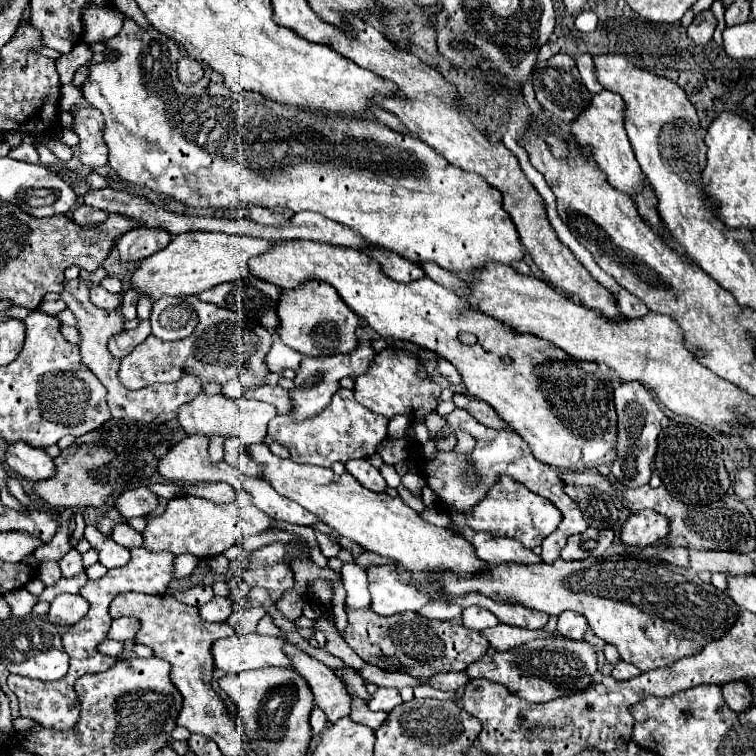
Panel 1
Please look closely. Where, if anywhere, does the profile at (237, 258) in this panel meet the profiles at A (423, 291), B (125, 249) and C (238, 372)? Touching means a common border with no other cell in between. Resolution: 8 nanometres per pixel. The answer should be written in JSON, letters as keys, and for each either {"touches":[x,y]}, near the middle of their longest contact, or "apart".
{"A":{"touches":[255,256]},"B":{"touches":[156,252]},"C":{"touches":[192,295]}}

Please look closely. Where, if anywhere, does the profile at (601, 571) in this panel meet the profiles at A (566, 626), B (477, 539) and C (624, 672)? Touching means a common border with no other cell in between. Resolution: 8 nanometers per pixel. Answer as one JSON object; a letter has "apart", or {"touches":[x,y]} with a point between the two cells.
{"A":{"touches":[576,612]},"B":{"touches":[515,563]},"C":{"touches":[631,664]}}

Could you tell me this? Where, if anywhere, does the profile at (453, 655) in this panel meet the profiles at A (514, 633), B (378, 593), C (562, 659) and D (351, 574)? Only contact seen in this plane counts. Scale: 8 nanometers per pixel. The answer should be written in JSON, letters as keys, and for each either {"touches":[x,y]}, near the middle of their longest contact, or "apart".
{"A":{"touches":[485,638]},"B":{"touches":[392,614]},"C":{"touches":[474,661]},"D":{"touches":[358,608]}}

